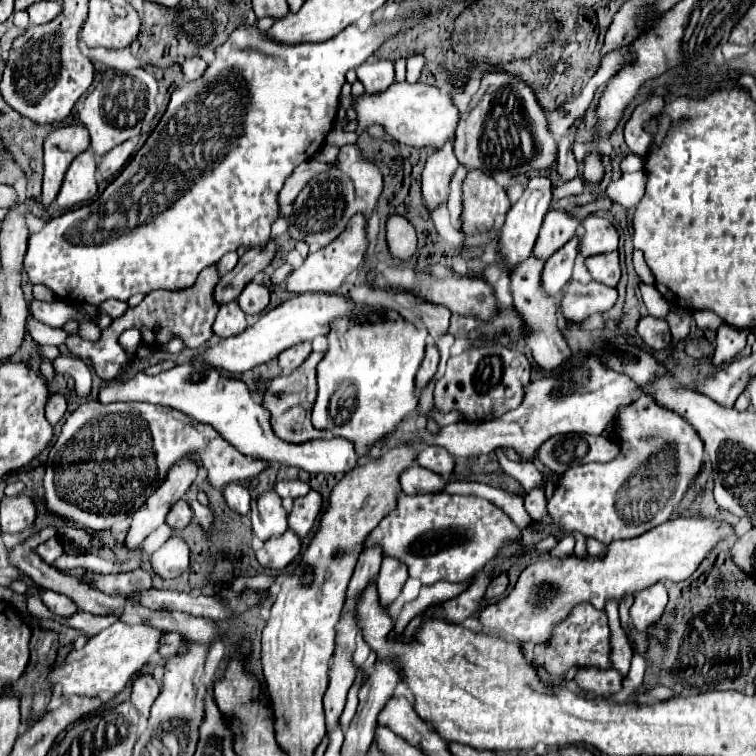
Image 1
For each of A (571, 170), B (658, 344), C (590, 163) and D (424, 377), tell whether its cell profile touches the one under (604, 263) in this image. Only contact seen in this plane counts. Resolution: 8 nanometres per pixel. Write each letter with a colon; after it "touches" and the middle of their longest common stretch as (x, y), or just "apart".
A: apart
B: apart
C: apart
D: apart

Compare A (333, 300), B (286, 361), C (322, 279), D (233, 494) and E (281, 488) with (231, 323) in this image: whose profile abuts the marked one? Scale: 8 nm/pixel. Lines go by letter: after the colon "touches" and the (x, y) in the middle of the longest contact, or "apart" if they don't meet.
A: touches (233, 334)
B: apart
C: apart
D: apart
E: apart

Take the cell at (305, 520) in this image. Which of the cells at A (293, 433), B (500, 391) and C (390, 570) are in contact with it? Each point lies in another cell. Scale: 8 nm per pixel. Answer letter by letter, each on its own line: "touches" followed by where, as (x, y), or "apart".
A: apart
B: apart
C: apart

